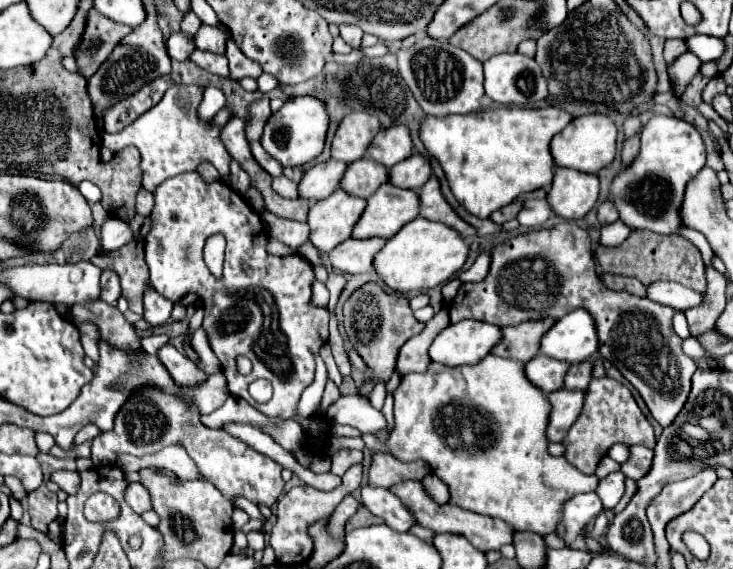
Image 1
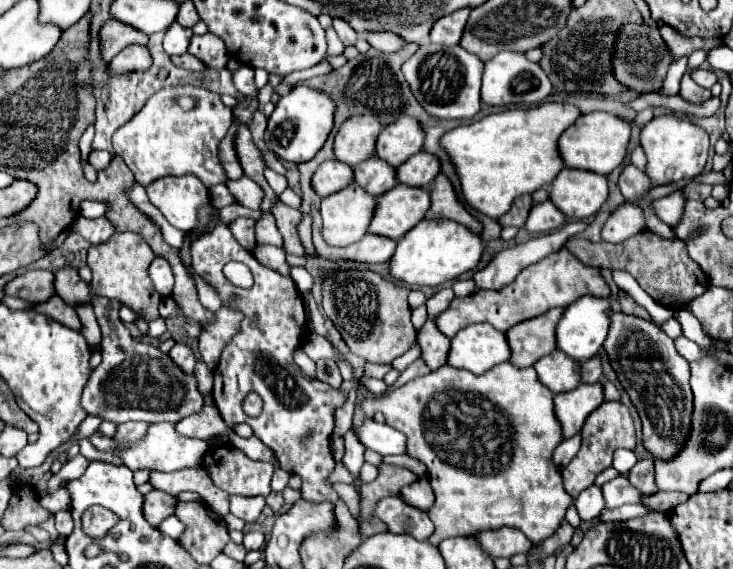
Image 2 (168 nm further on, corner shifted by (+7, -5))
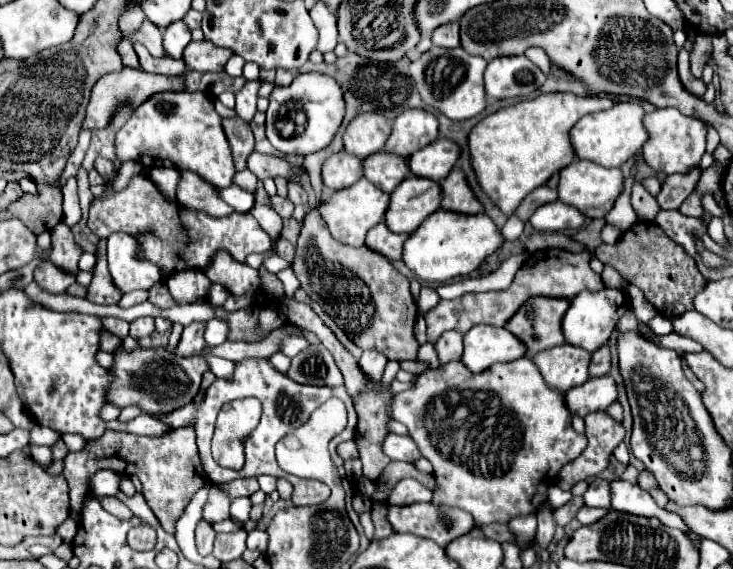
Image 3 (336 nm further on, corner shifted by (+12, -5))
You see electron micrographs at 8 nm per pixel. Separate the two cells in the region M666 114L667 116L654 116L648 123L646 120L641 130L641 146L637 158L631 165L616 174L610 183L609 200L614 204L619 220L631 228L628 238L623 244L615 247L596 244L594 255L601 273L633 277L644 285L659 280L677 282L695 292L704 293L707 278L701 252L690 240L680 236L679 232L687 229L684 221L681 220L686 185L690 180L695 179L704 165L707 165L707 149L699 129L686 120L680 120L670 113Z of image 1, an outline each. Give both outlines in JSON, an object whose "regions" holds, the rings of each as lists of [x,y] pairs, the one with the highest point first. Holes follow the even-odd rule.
{"regions":[[[[670,113],[654,116],[644,123],[637,158],[614,176],[609,187],[609,200],[619,220],[631,230],[642,229],[661,236],[679,234],[687,229],[681,220],[686,185],[707,165],[707,149],[699,129]]],[[[631,230],[628,238],[619,246],[596,244],[594,255],[601,273],[633,277],[644,285],[663,280],[677,282],[698,293],[706,291],[707,278],[701,252],[695,244],[679,234],[661,236],[648,230]]]]}

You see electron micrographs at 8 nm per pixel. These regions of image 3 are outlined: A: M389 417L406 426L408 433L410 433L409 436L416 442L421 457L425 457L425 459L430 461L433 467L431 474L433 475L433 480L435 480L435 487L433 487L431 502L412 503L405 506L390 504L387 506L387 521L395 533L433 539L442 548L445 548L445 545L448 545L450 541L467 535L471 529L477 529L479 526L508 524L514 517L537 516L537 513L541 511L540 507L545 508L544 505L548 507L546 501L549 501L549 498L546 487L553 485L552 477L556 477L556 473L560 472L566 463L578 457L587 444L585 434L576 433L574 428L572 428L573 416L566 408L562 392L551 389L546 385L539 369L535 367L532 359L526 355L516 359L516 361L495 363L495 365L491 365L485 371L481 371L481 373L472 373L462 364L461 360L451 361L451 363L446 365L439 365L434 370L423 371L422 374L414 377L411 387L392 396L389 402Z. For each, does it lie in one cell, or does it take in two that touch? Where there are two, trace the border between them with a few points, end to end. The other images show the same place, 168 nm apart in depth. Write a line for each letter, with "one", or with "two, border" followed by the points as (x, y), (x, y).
A: two, border (430, 502), (461, 508), (471, 516), (478, 526)

